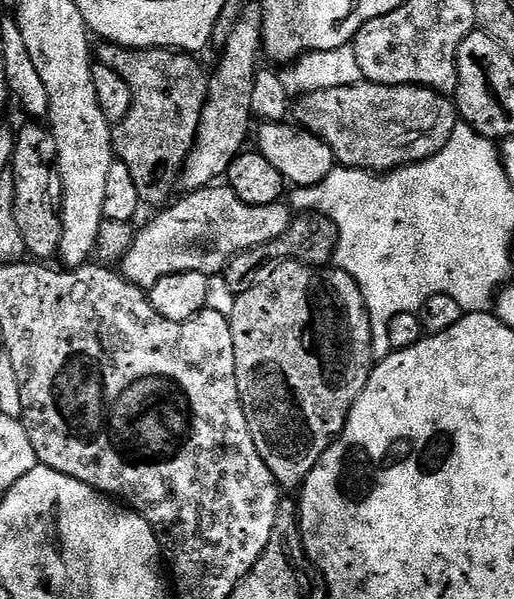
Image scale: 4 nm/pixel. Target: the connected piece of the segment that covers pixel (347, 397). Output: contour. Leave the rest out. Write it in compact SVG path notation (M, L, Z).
M281 261L267 272L268 276L257 278L251 287L236 295L236 304L230 314L232 332L234 333L234 347L236 349L236 376L240 386L240 397L245 408L254 420L255 426L264 430L264 435L280 450L280 455L292 466L297 480L304 480L312 472L314 465L326 453L326 449L335 439L340 438L342 429L350 417L350 409L354 409L354 401L366 389L366 381L370 377L374 366L372 353L372 321L368 316L368 305L364 300L362 289L350 273L341 271L335 265L313 265L299 261Z

